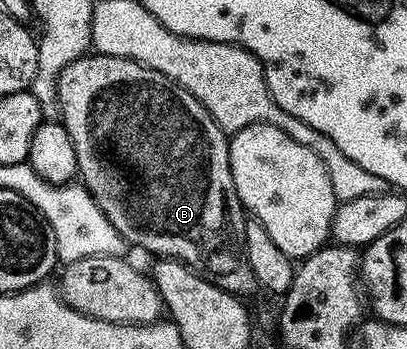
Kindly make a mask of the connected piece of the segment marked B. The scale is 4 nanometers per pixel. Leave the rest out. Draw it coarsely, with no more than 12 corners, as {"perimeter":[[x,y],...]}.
{"perimeter":[[105,53],[60,73],[79,180],[127,244],[242,265],[229,134]]}

